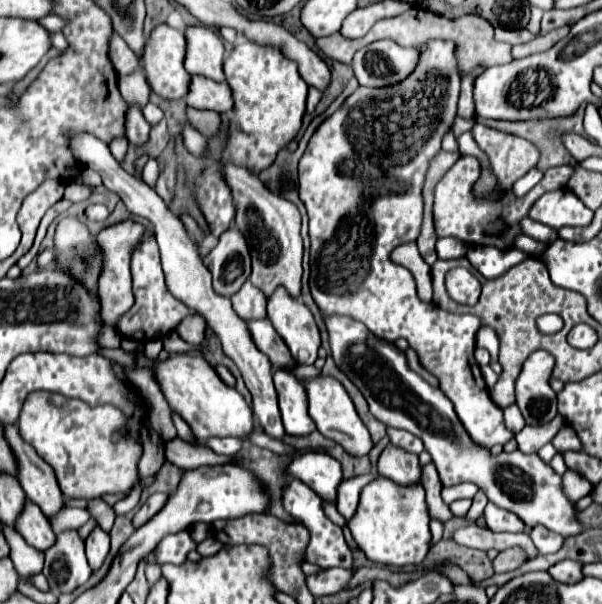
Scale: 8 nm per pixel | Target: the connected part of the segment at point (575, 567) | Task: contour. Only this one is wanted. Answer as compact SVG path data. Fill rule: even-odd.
M563 560L555 566L549 568L549 574L553 580L557 582L563 582L563 584L575 584L583 578L583 572L581 572L581 562L575 562L575 560Z

